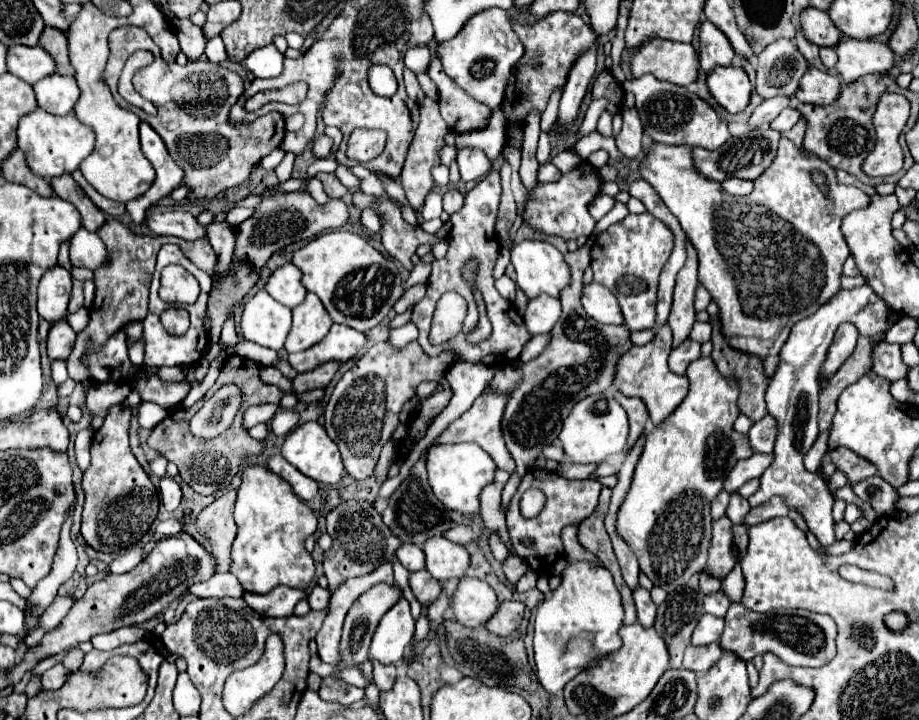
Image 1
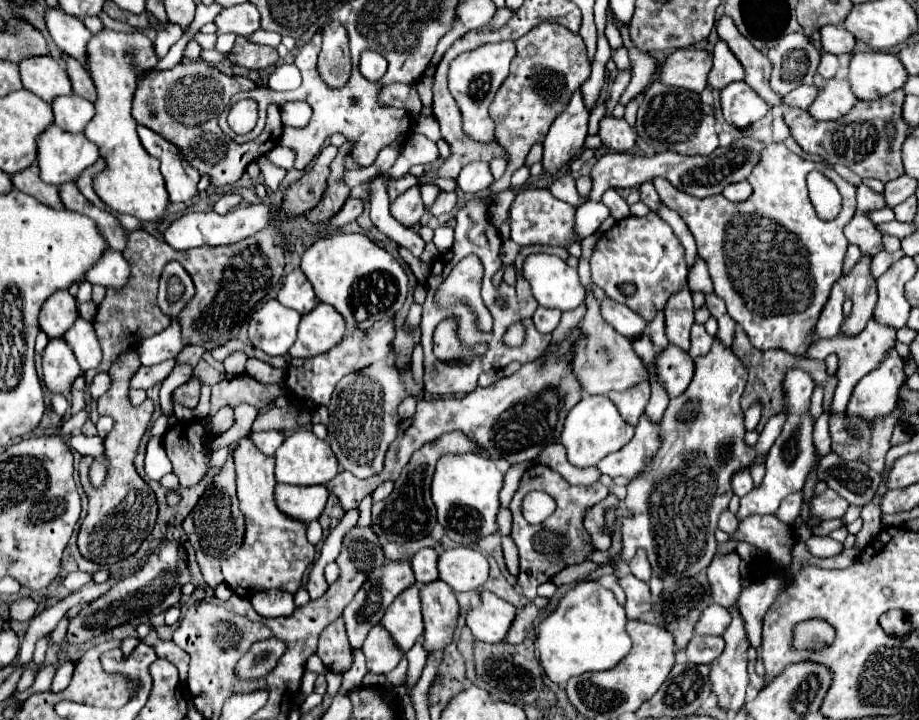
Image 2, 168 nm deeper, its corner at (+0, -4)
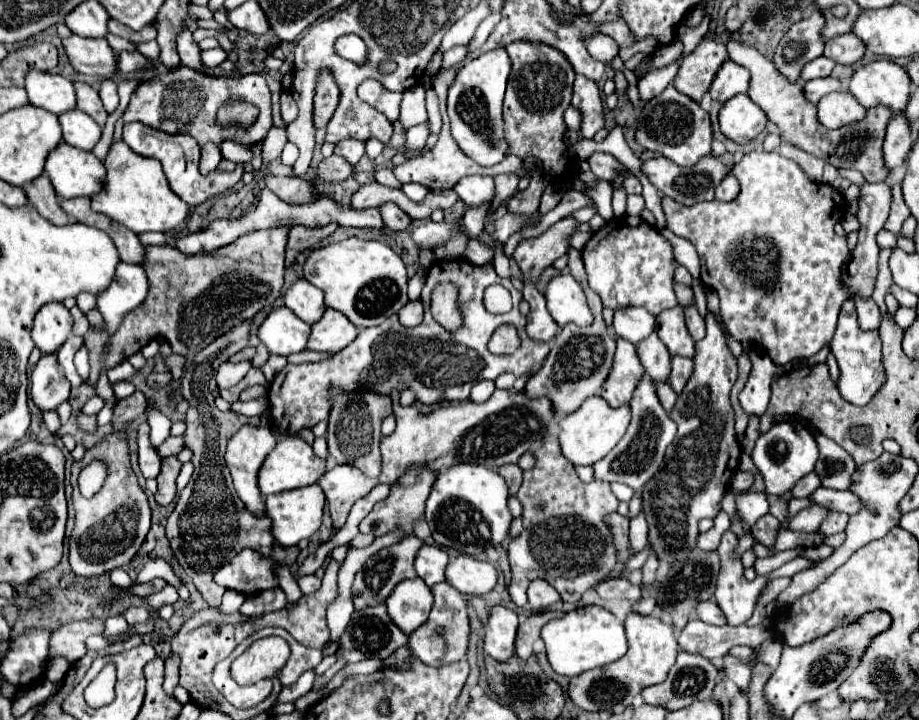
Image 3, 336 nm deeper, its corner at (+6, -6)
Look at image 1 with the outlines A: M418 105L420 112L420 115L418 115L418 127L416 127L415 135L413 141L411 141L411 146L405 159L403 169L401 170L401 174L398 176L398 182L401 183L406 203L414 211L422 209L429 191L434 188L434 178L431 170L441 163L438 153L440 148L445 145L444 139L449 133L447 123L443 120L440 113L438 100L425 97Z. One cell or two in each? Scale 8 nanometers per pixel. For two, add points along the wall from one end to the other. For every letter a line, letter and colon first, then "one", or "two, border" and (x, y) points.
A: one

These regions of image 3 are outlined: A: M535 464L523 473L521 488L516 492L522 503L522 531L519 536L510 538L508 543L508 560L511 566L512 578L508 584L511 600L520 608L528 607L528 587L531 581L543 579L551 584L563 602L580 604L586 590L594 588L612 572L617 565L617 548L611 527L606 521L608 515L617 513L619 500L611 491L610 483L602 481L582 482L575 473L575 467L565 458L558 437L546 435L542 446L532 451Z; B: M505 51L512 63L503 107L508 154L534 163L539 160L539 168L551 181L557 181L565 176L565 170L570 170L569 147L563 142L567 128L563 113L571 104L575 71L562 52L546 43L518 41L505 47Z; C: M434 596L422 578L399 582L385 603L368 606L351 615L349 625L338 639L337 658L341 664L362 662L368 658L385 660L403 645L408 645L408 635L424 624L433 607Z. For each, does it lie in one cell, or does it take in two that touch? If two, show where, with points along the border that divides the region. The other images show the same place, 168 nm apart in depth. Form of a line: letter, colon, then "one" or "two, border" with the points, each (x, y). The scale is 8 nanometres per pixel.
A: one
B: one
C: two, border (385, 603), (390, 619), (407, 635)

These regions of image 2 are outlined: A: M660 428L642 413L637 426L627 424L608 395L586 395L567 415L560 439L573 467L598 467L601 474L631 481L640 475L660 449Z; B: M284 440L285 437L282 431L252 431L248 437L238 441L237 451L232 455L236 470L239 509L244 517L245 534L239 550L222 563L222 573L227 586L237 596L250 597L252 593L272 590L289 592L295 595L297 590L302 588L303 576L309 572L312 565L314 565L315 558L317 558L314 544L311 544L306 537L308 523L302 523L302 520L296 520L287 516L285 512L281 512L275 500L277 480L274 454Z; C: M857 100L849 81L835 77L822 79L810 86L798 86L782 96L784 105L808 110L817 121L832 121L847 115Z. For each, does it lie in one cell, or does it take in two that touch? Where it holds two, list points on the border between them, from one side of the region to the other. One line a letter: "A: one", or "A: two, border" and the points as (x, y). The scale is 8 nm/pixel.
A: two, border (634, 427), (631, 439), (623, 447), (608, 453), (597, 464), (598, 466)
B: two, border (248, 437), (263, 453), (273, 456)
C: two, border (819, 83), (815, 99), (808, 106), (808, 109)

